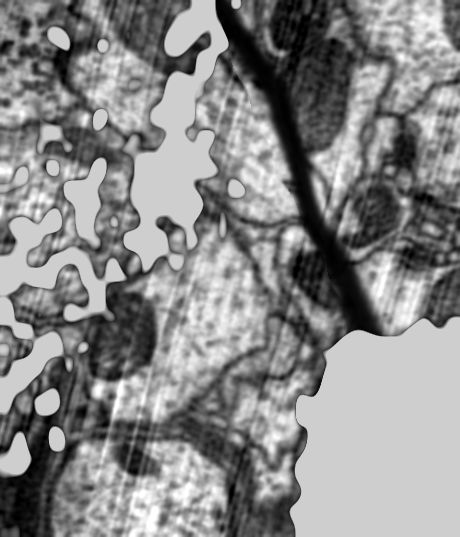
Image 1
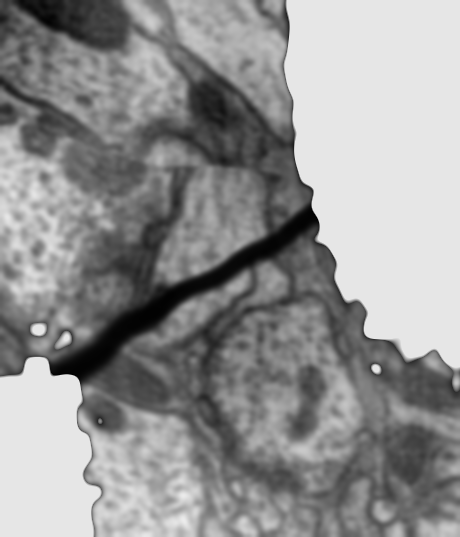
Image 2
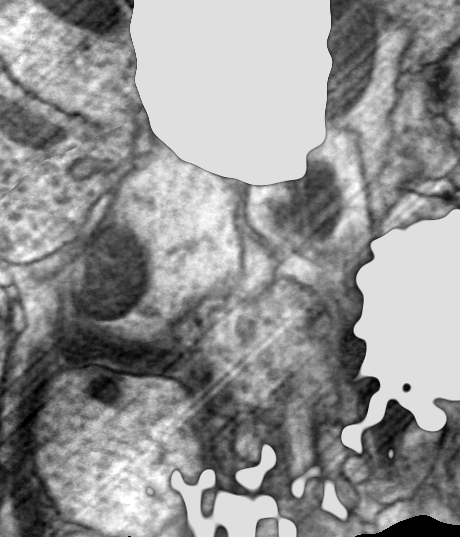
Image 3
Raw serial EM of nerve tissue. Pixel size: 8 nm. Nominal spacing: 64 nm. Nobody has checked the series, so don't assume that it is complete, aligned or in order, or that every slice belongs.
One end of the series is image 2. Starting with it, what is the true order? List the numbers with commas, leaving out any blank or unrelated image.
2, 3, 1

